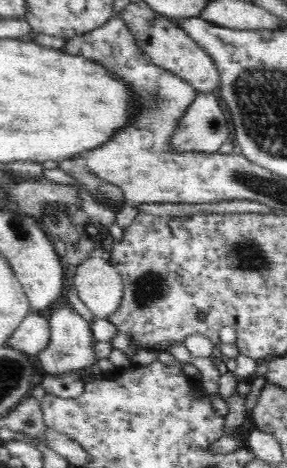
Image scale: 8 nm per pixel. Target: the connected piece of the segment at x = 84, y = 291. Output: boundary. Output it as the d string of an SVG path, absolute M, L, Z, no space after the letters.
M96 256L77 265L74 286L80 300L98 318L115 313L124 296L119 270L110 262Z

